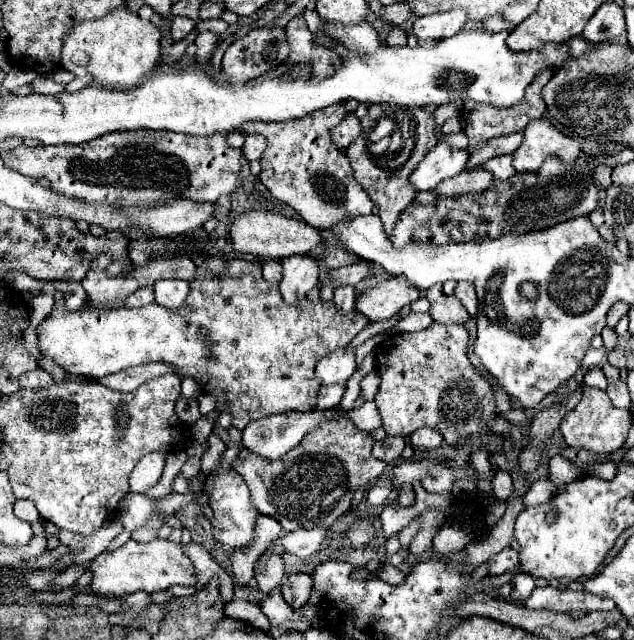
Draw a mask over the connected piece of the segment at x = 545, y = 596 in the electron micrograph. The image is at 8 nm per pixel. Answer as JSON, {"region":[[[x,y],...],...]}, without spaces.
{"region":[[[552,586],[536,588],[532,596],[524,602],[526,608],[540,608],[540,610],[554,610],[554,612],[574,612],[574,610],[614,610],[616,604],[608,598],[580,592],[578,590],[556,590]]]}

